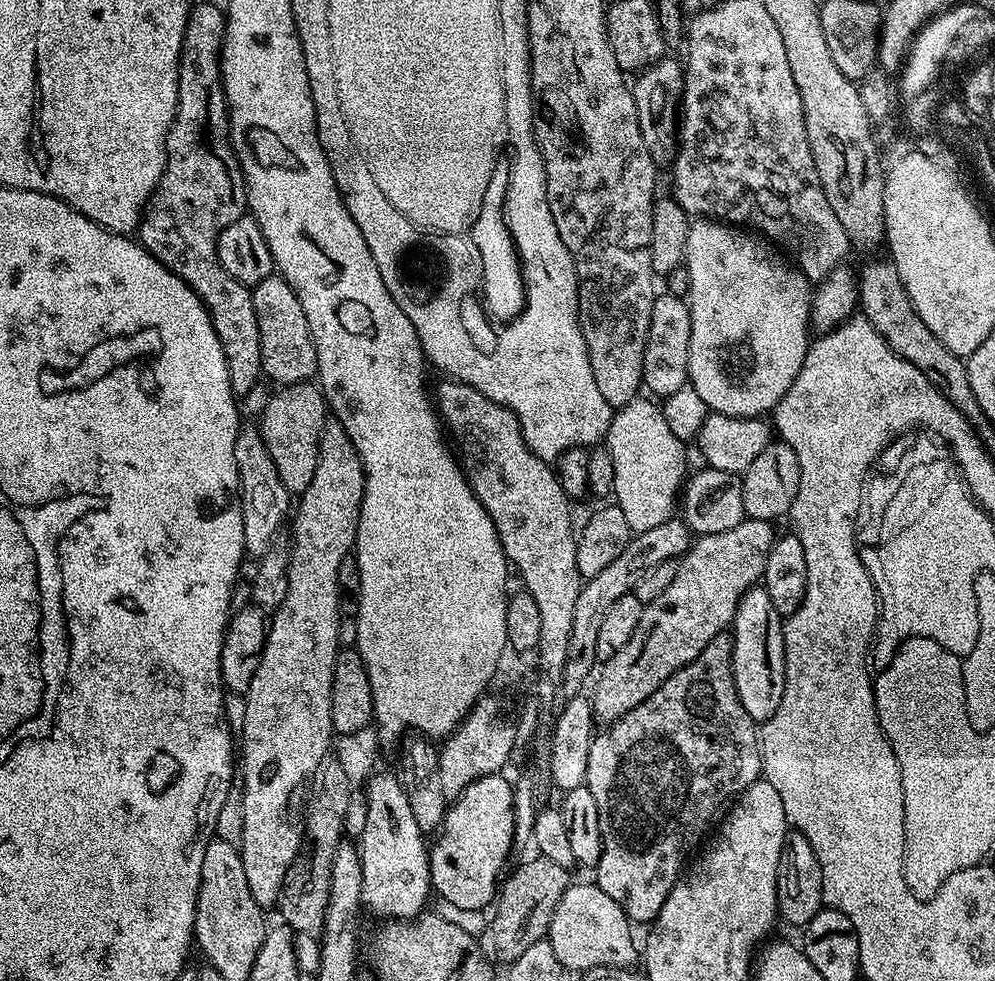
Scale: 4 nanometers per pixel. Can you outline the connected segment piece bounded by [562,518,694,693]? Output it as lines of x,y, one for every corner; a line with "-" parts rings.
669,518
666,522
654,526
654,530
635,533
622,550
622,554
614,562
610,562
610,566
606,566
606,570
598,570
598,574
587,577
586,583
578,594
578,602
574,602
574,614
570,626
570,646
566,646
566,666
562,681
565,693
582,687
584,679
588,675
591,677
597,667
598,630
602,630
602,618
606,618
606,610
610,610
610,606
614,606
614,602
618,602
618,598
629,595
645,572
662,562
676,560
683,556
693,539
694,533
683,519

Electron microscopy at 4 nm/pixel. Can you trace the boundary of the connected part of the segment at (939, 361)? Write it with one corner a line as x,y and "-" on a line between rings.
868,264
858,272
858,308
863,319
872,323
874,330
892,348
897,356
914,364
923,376
949,400
958,411
972,418
977,415
976,399
970,390
967,363
956,356
937,336
922,322
915,306
904,289
902,278
895,264

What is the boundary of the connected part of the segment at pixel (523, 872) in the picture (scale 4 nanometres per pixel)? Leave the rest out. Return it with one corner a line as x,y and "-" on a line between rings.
537,855
535,859
518,865
498,890
498,899
494,904
496,917
491,917
490,933
492,944
504,962
517,960
528,947
534,946
534,942
547,937
554,910
570,883
569,869
550,862
542,855

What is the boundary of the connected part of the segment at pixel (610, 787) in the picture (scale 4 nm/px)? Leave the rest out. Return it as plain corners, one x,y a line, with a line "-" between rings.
721,634
714,637
704,647
702,654
693,664
679,669
675,676
671,676
667,684
652,695
651,700
644,701
643,704
638,705
634,710
630,710
630,714
626,714
622,719
617,720
607,730
597,731
596,735
593,736
586,786
590,790
590,794
594,794
594,802
598,802
600,807
600,829
604,843
600,861
596,863
594,869
595,884
607,896
614,898
614,902
618,902
618,906
622,906
622,910
628,915
629,921
645,920
645,922
651,922
655,920
657,914
662,910
662,902
666,902
670,890
677,880
681,879
682,873
685,871
684,859
691,854
692,847
703,838
704,831
712,824
712,819
716,815
719,817
740,793
747,790
755,780
761,779
761,776
758,724
757,721
750,718
750,714
746,714
746,710
742,710
742,702
738,702
738,694
732,677
732,641
727,635

